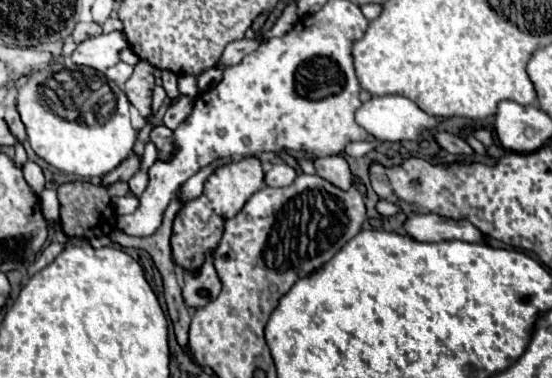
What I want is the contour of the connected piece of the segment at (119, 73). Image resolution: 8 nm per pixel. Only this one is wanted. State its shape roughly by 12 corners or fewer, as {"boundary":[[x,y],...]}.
{"boundary":[[126,63],[113,65],[105,75],[107,79],[123,85],[133,66]]}

